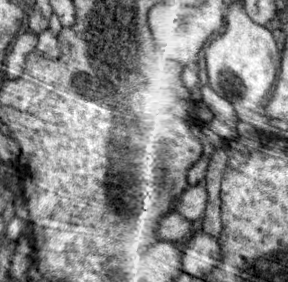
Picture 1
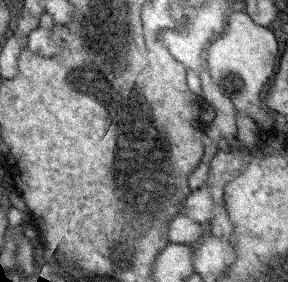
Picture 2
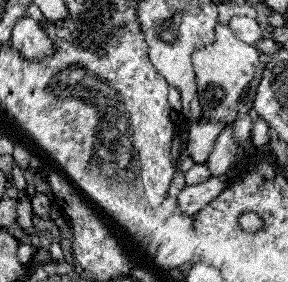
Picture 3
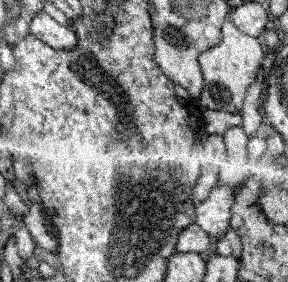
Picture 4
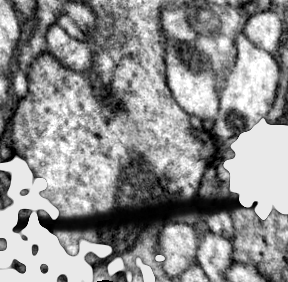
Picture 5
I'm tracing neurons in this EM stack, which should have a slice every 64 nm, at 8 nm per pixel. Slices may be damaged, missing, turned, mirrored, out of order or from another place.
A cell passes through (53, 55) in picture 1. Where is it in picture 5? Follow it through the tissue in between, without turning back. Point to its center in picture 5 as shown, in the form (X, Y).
(80, 58)

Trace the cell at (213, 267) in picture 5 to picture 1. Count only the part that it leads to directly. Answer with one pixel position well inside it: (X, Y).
(202, 253)

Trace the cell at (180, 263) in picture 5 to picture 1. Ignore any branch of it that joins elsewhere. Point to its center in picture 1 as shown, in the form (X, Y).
(161, 265)

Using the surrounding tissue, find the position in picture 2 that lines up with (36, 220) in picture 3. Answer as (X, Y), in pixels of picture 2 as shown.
(10, 239)

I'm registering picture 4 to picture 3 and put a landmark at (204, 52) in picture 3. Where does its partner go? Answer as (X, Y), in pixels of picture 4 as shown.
(208, 51)

